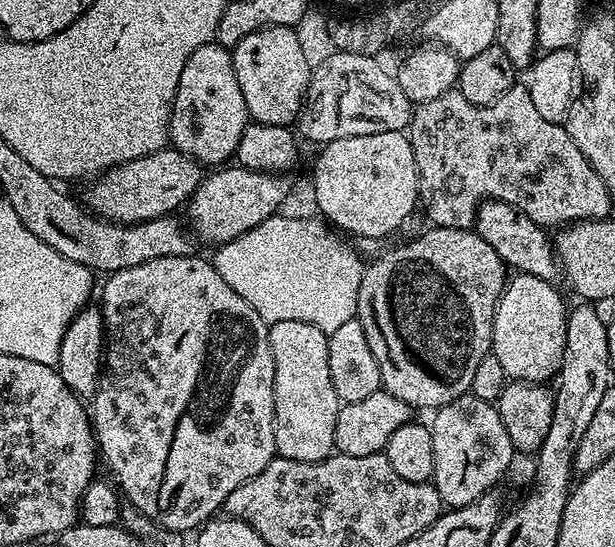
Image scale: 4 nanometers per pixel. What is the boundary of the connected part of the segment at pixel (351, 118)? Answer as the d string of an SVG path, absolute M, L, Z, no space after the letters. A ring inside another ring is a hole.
M338 50L314 66L305 108L297 120L297 131L303 139L305 137L318 145L355 135L402 132L409 126L412 110L413 103L405 96L396 76L390 70L388 72L376 56Z

